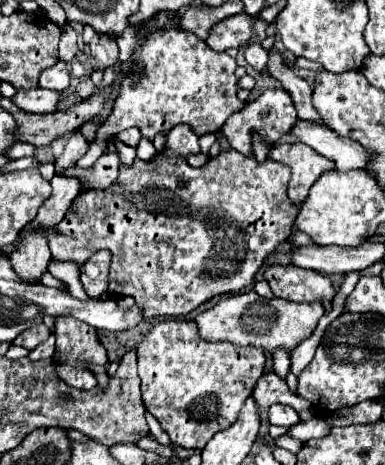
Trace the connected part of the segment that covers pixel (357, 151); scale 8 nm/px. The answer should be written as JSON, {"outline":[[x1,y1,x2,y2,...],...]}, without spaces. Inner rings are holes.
{"outline":[[297,118,293,128,287,132,287,138,295,142,303,142,313,150,317,150,319,154,335,160,335,168,339,170,365,168,369,158,369,154,357,142,335,134,335,130,327,126,319,126,317,122,309,122,301,118]]}

